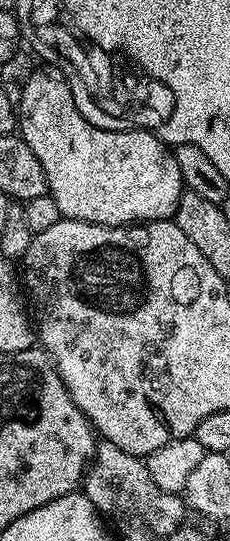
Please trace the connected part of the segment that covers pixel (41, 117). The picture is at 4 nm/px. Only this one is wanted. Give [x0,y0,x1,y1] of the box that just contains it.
[17,65,185,226]

